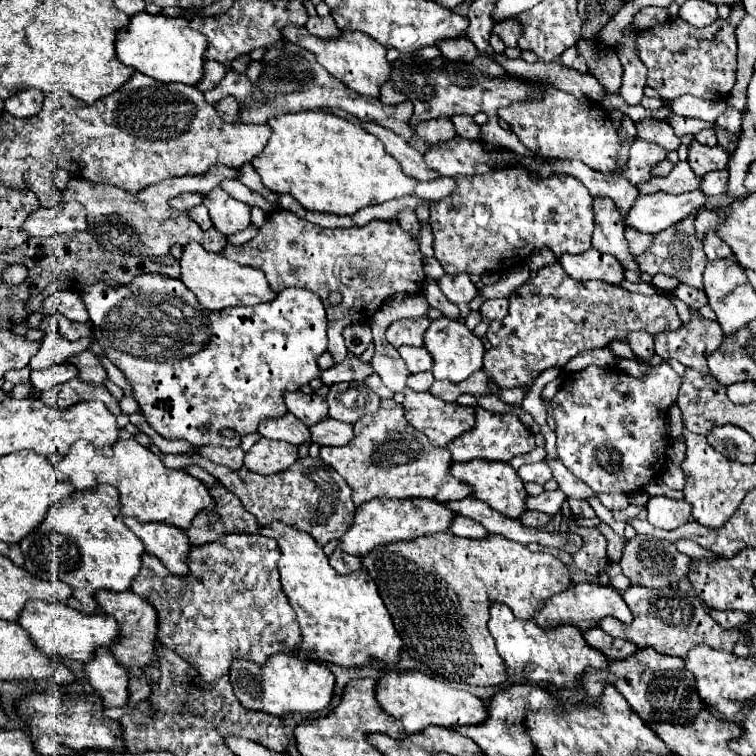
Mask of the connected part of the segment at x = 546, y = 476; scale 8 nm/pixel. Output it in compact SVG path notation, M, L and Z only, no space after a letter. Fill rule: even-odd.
M540 461L540 463L532 463L532 465L522 465L522 467L518 469L518 477L520 477L524 483L534 481L534 483L544 485L546 481L552 479L552 473L550 473L550 467L548 467L544 461Z

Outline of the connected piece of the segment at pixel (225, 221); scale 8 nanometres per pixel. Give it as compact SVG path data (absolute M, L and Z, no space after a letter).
M220 187L204 195L204 205L210 211L214 227L224 235L238 233L250 225L250 205L236 201Z

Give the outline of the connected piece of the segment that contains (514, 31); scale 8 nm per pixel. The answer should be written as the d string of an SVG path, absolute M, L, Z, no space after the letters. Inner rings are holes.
M510 19L496 23L496 25L494 25L494 33L504 41L506 47L516 47L518 37L522 35L518 21L510 21Z

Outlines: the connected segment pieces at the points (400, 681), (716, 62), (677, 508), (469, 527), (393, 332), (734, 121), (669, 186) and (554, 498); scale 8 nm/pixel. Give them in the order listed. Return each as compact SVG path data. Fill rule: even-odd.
M406 669L406 671L386 671L376 679L376 701L380 707L398 719L406 733L418 733L430 725L438 727L458 727L458 725L478 725L486 719L486 705L482 699L474 697L468 691L454 689L442 681L432 679L430 675Z
M742 3L732 5L732 11L726 19L718 17L712 25L708 27L692 27L682 19L670 19L658 27L638 31L638 53L642 63L648 67L648 85L658 91L662 99L676 99L684 93L690 93L694 97L706 99L706 101L726 101L734 81L736 81L736 27L744 19L746 11Z
M650 497L646 511L648 511L648 523L652 523L658 529L672 531L688 523L692 509L686 501L674 501L668 497Z
M456 515L452 519L448 531L452 531L454 535L460 535L460 537L468 537L468 539L480 539L480 537L488 535L488 531L482 525L474 523L474 521L470 521L468 517L462 517L462 515Z
M416 317L416 319L400 319L394 321L386 329L386 341L392 347L402 347L402 345L412 345L412 347L422 347L424 331L428 329L430 319L428 317Z
M730 105L730 107L716 119L716 125L722 127L722 129L726 129L726 131L730 131L730 133L734 133L734 135L738 135L738 121L740 121L740 119L742 119L742 113Z
M684 161L684 163L676 163L674 169L666 177L652 177L636 187L638 187L640 195L650 195L656 191L680 195L680 193L688 193L688 191L698 189L698 185L700 185L698 175L694 175L694 171Z
M556 489L556 491L544 491L540 495L526 497L526 509L528 511L542 511L542 513L554 515L554 513L560 511L564 499L566 499L566 495L560 489Z

